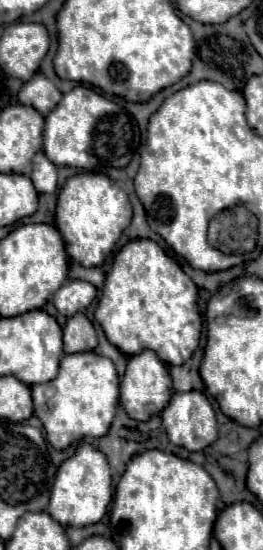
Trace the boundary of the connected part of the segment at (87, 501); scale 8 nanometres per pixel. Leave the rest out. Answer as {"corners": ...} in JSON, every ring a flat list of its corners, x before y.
{"corners":[[82,443,76,449,76,453,58,467,48,513,62,527,86,527,98,523,104,517,110,501,112,501,112,477,108,459,96,447]]}

